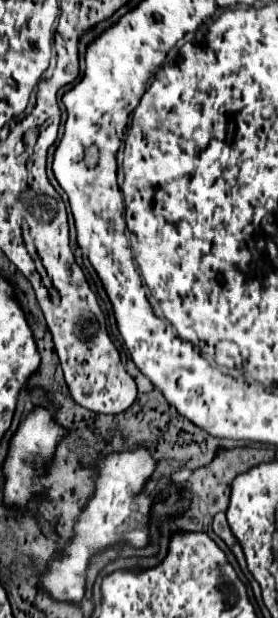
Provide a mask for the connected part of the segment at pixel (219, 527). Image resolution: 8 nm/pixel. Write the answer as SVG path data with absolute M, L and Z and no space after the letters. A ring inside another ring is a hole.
M217 513L217 515L215 515L215 519L213 519L213 531L231 547L231 551L235 553L235 557L237 557L237 561L239 561L239 565L241 565L241 571L245 573L245 567L247 567L245 555L243 555L243 549L241 549L237 537L233 535L233 531L231 531L231 527L229 527L229 523L227 523L225 513Z

